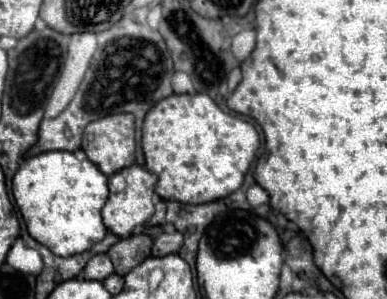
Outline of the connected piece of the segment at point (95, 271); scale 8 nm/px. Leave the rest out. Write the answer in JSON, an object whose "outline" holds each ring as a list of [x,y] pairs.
{"outline":[[[107,254],[93,256],[87,262],[85,270],[83,270],[83,278],[87,278],[87,280],[99,280],[99,282],[105,280],[107,276],[111,276],[111,274],[113,274],[113,264],[111,264],[111,260],[109,260]]]}

